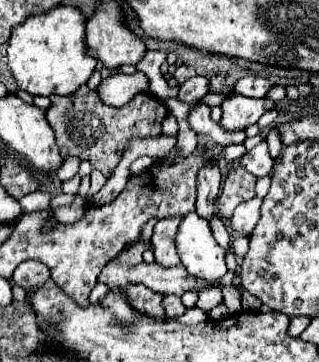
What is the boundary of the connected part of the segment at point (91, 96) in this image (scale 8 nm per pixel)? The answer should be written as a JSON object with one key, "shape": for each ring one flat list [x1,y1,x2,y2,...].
{"shape":[[87,84,79,86,69,96,49,96,51,106,47,110,47,122,55,132,55,140,63,160,69,156,89,160,95,170,103,172,103,176,109,178,121,160,127,140,135,136,161,134,161,122,167,116,167,108,163,106,163,102,155,100,155,96,147,92,137,94,129,104,121,108,107,106,97,96,99,96,97,90,91,90]]}

